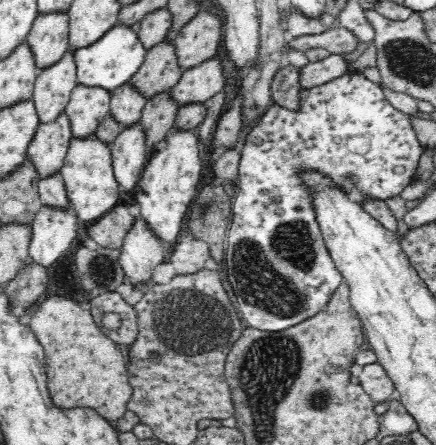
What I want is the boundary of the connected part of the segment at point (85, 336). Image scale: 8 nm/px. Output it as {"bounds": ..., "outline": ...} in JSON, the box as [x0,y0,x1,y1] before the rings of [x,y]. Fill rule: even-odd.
{"bounds":[30,294,132,422],"outline":[[[58,294],[45,295],[31,309],[30,327],[47,355],[49,393],[57,407],[89,407],[112,422],[127,410],[132,387],[125,355],[119,345],[105,337],[95,325],[88,306]]]}

